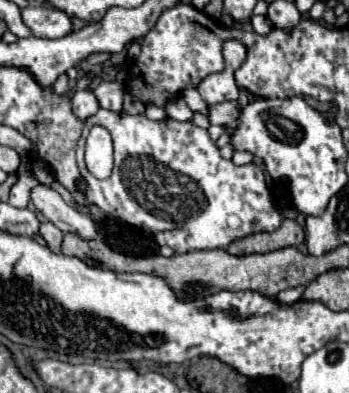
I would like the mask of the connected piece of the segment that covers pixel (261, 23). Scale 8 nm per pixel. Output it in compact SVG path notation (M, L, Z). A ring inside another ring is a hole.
M252 16L252 28L254 32L266 36L272 30L272 22L266 16Z

